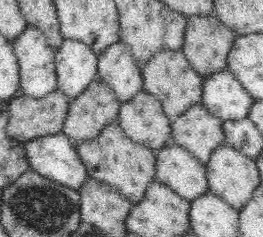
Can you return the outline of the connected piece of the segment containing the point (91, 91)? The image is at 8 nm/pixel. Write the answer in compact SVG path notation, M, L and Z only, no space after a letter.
M97 76L80 96L69 100L62 132L73 142L92 140L104 126L118 121L120 104L110 85Z

